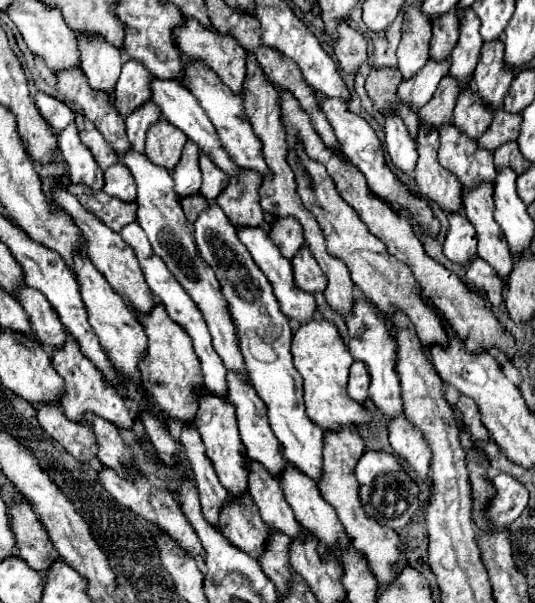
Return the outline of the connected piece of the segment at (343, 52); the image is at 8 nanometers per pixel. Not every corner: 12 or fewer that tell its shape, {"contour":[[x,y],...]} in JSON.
{"contour":[[346,22],[336,28],[334,56],[344,72],[368,62],[368,44]]}

